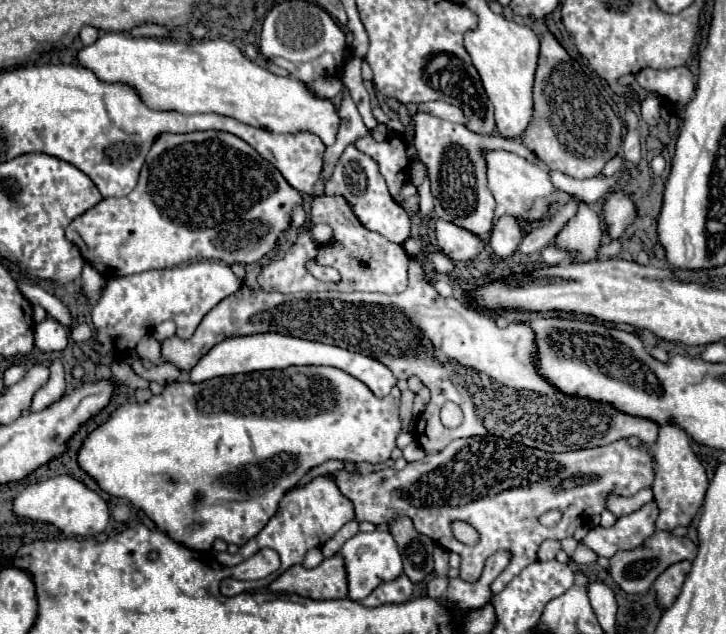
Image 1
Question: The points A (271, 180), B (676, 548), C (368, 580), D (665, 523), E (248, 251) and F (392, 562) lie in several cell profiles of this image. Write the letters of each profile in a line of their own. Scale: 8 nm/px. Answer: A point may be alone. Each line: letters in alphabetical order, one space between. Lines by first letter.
A E
B
C F
D

